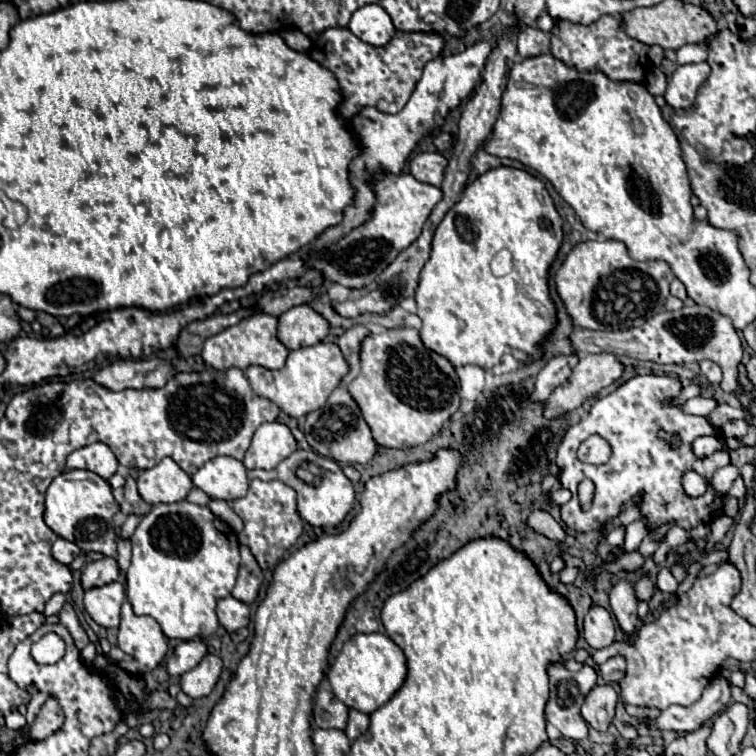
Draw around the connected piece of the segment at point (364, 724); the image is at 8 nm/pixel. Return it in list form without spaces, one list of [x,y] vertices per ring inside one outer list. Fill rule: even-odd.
[[[351,710],[345,734],[349,736],[349,740],[355,740],[355,738],[359,738],[361,734],[365,734],[369,730],[369,724],[371,724],[371,720],[369,720],[367,714],[363,714],[359,710]]]

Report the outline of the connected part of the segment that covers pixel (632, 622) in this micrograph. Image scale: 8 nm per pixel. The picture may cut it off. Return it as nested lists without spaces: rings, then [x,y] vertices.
[[[619,582],[611,594],[611,610],[621,626],[621,630],[627,636],[633,636],[637,626],[639,626],[639,618],[637,618],[637,598],[633,594],[633,588],[627,582]]]

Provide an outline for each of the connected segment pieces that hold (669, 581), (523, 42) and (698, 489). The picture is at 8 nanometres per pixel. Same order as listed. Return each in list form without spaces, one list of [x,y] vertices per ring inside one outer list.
[[[663,568],[660,570],[657,576],[657,588],[659,588],[663,592],[673,594],[676,592],[678,585],[679,583],[671,574],[670,569]]]
[[[529,26],[523,32],[519,32],[517,50],[519,50],[521,58],[533,58],[533,56],[545,54],[545,52],[549,52],[549,38],[539,28]]]
[[[689,470],[683,474],[683,488],[689,496],[701,496],[707,488],[707,482],[693,470]]]

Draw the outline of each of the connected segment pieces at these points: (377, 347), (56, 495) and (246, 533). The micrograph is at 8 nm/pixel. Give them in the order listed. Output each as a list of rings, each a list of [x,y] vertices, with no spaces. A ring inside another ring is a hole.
[[[393,328],[381,334],[369,334],[363,340],[361,348],[361,362],[363,368],[359,376],[349,384],[349,392],[361,408],[365,422],[369,424],[373,438],[383,448],[397,448],[407,450],[415,446],[427,444],[433,436],[437,436],[445,422],[451,420],[453,412],[459,410],[459,378],[451,362],[439,356],[433,350],[427,350],[419,338],[419,330],[415,328]]]
[[[65,470],[51,482],[45,494],[45,522],[57,536],[75,542],[83,552],[101,552],[111,558],[117,558],[113,526],[117,508],[109,482],[87,470]]]
[[[251,480],[247,496],[233,502],[233,510],[241,516],[245,528],[239,534],[239,542],[251,548],[251,554],[257,558],[259,566],[263,570],[271,570],[281,560],[283,552],[295,546],[299,536],[303,534],[303,518],[297,514],[297,500],[295,490],[279,480],[263,482],[263,480]]]

